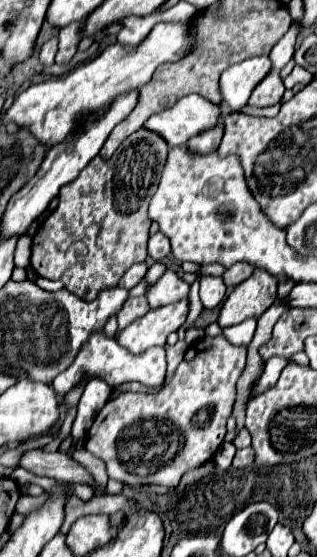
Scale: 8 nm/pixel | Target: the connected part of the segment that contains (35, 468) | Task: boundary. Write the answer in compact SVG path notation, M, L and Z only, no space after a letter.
M29 450L21 458L21 466L33 474L55 478L57 482L69 482L69 484L87 484L93 488L95 496L109 494L107 488L101 490L93 476L75 460L71 460L65 454L59 452L43 452L43 450Z

